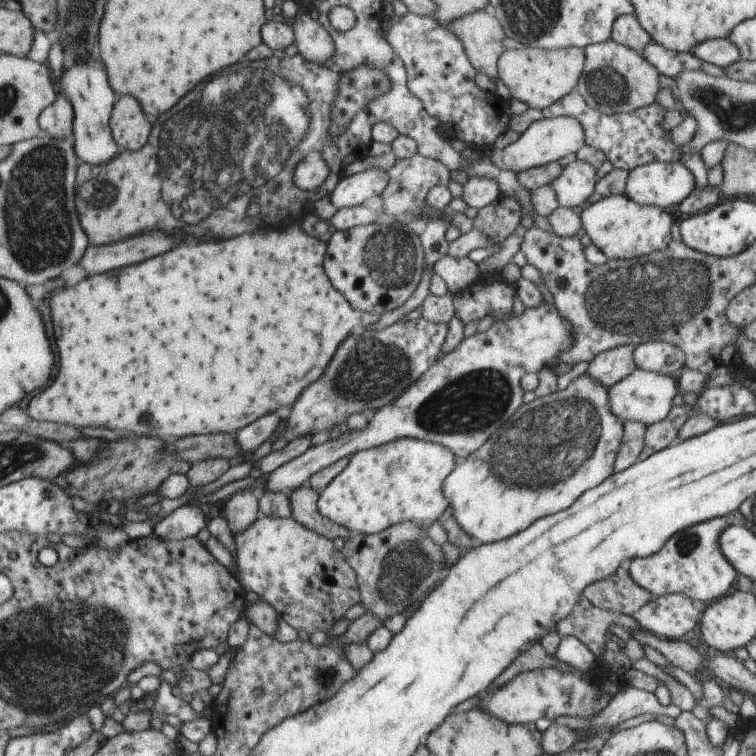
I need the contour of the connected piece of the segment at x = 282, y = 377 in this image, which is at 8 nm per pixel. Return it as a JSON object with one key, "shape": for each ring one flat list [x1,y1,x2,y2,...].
{"shape":[[292,224,284,230,274,230,266,234,264,232,246,234,240,238,232,238,228,242,184,244,180,248,174,248,174,252,152,258,150,262,128,266,126,270,122,268,122,270,114,270,102,276,94,276,94,278,84,280,76,288,68,288,66,292,58,294,52,302,56,328,62,328,62,330,56,330,56,342,60,348,60,358,62,358,58,380,54,382,52,390,46,388,42,394,34,398,34,406,30,404,29,413,40,421,54,421,61,426,71,425,75,429,85,426,98,426,98,428,106,426,106,428,118,430,119,433,171,440,210,433,235,434,254,424,263,416,279,411,289,411,301,400,302,390,322,376,336,348,348,338,348,334,358,326,368,328,370,324,380,319,380,315,374,312,358,310,342,292,332,286,323,267,325,254,324,242,302,232,302,224]]}

